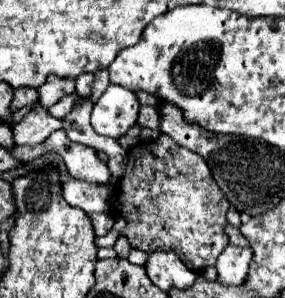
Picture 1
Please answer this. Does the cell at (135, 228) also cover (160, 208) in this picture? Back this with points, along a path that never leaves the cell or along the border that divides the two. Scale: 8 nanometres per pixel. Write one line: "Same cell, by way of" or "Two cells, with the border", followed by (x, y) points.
Same cell, by way of (149, 235)

